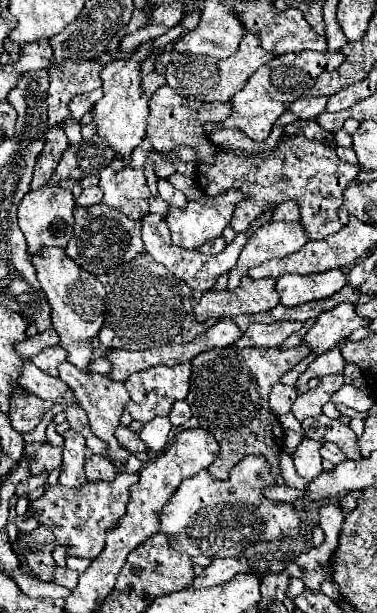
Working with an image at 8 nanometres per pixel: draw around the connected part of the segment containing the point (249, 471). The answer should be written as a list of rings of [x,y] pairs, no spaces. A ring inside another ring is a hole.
[[[247,456],[243,458],[229,474],[227,482],[219,482],[217,478],[211,478],[205,470],[199,474],[187,478],[181,482],[177,492],[171,496],[171,500],[163,506],[159,512],[159,532],[169,538],[169,546],[179,550],[187,556],[207,556],[211,560],[215,558],[227,558],[237,556],[243,548],[261,542],[261,540],[279,540],[279,538],[293,538],[299,532],[299,514],[283,502],[269,502],[261,494],[261,486],[273,484],[275,480],[269,474],[269,466],[265,458]]]

